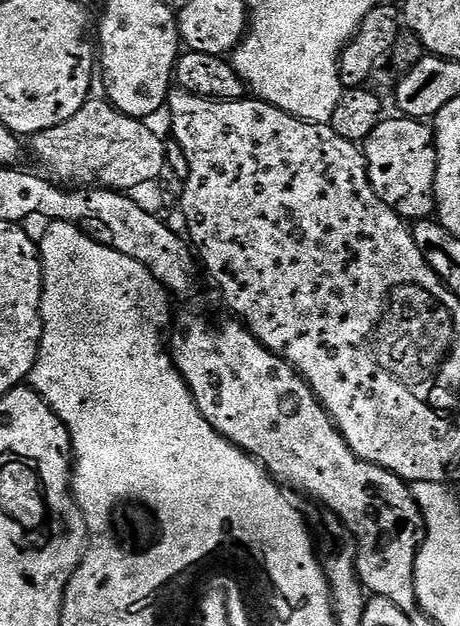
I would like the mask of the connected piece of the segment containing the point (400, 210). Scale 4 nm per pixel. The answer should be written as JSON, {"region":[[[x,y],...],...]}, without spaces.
{"region":[[[395,116],[382,119],[362,148],[368,164],[368,178],[378,199],[405,222],[415,223],[431,218],[436,212],[436,138],[431,124]]]}

